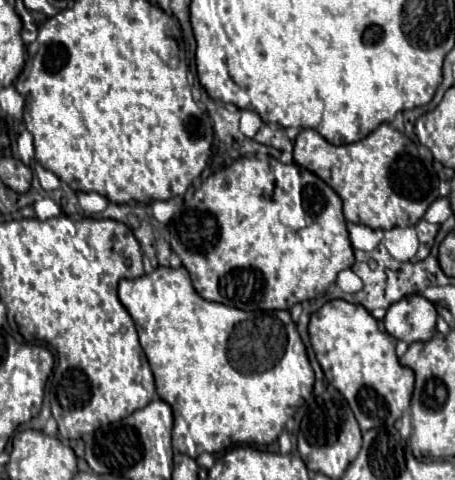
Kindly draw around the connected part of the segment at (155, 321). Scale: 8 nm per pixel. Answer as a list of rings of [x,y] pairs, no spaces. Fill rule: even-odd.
[[[159,266],[151,274],[145,274],[141,278],[121,280],[119,282],[119,300],[127,308],[131,318],[135,320],[135,326],[137,326],[137,332],[139,332],[139,342],[145,350],[145,356],[149,360],[149,366],[151,366],[151,372],[153,372],[153,378],[155,378],[155,384],[157,384],[157,394],[159,394],[161,400],[165,400],[172,408],[173,418],[175,418],[175,424],[172,428],[172,445],[174,450],[181,452],[181,454],[197,458],[203,452],[215,454],[215,452],[221,452],[221,450],[225,450],[229,446],[235,446],[235,444],[257,444],[257,446],[259,444],[269,444],[269,442],[277,440],[277,436],[285,428],[287,420],[295,414],[295,410],[303,404],[303,400],[313,392],[313,380],[315,380],[313,368],[309,364],[307,350],[305,350],[305,344],[301,342],[297,326],[291,320],[287,310],[279,310],[279,314],[277,312],[267,312],[263,316],[257,316],[257,314],[249,314],[249,312],[243,312],[243,310],[233,308],[233,306],[225,306],[225,304],[219,304],[219,302],[209,302],[195,292],[195,288],[191,284],[191,278],[189,278],[189,272],[183,266],[181,268]]]

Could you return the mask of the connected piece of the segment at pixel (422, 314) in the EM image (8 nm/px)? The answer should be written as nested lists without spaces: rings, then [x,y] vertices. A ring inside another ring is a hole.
[[[413,294],[397,300],[397,304],[391,304],[383,324],[395,340],[405,340],[411,344],[427,342],[435,334],[435,320],[435,306],[425,296]]]

